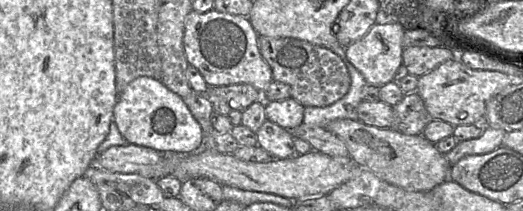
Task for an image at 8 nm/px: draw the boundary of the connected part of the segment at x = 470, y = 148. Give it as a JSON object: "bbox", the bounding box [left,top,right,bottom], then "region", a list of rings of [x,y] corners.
{"bbox":[445,126,506,166],"region":[[[485,126],[480,137],[458,142],[451,151],[445,154],[445,157],[452,166],[465,156],[492,152],[502,145],[506,133],[501,128]]]}

